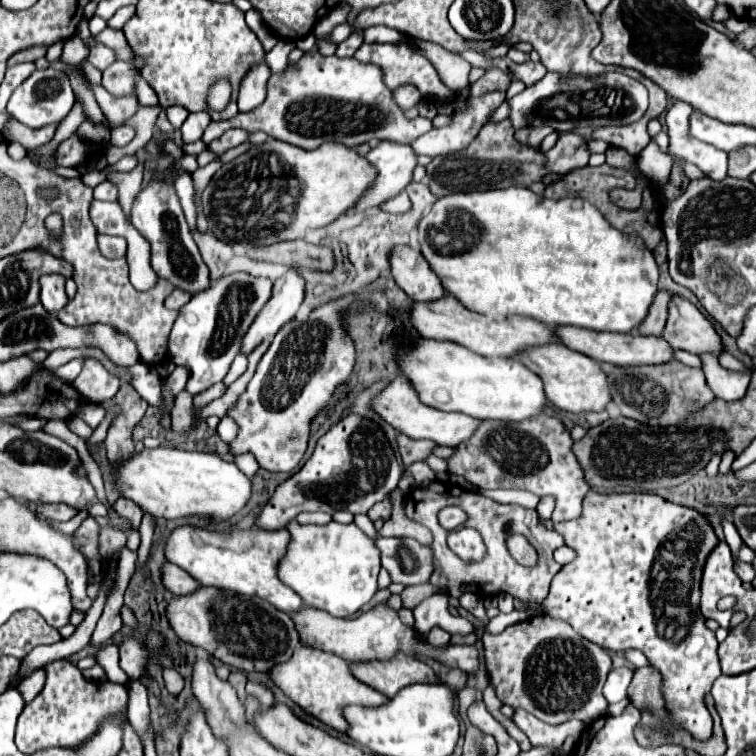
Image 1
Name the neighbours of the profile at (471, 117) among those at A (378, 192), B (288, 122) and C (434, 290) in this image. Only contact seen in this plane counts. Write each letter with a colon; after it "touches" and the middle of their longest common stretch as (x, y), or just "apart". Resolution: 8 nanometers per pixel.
A: touches (413, 150)
B: touches (420, 136)
C: apart

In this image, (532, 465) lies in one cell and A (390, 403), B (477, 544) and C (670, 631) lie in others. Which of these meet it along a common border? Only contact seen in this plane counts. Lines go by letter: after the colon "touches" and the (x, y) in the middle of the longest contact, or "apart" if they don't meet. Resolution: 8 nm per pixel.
A: touches (469, 436)
B: apart
C: touches (580, 511)

